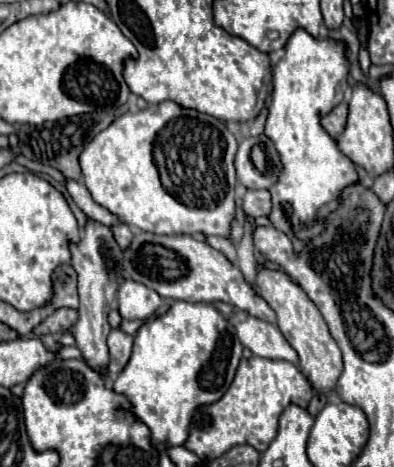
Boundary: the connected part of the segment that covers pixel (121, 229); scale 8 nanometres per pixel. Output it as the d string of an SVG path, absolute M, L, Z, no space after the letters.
M117 223L117 225L113 225L111 231L115 233L115 241L117 241L117 245L119 245L121 249L125 249L125 247L131 243L133 233L129 231L129 227L127 227L125 223Z

